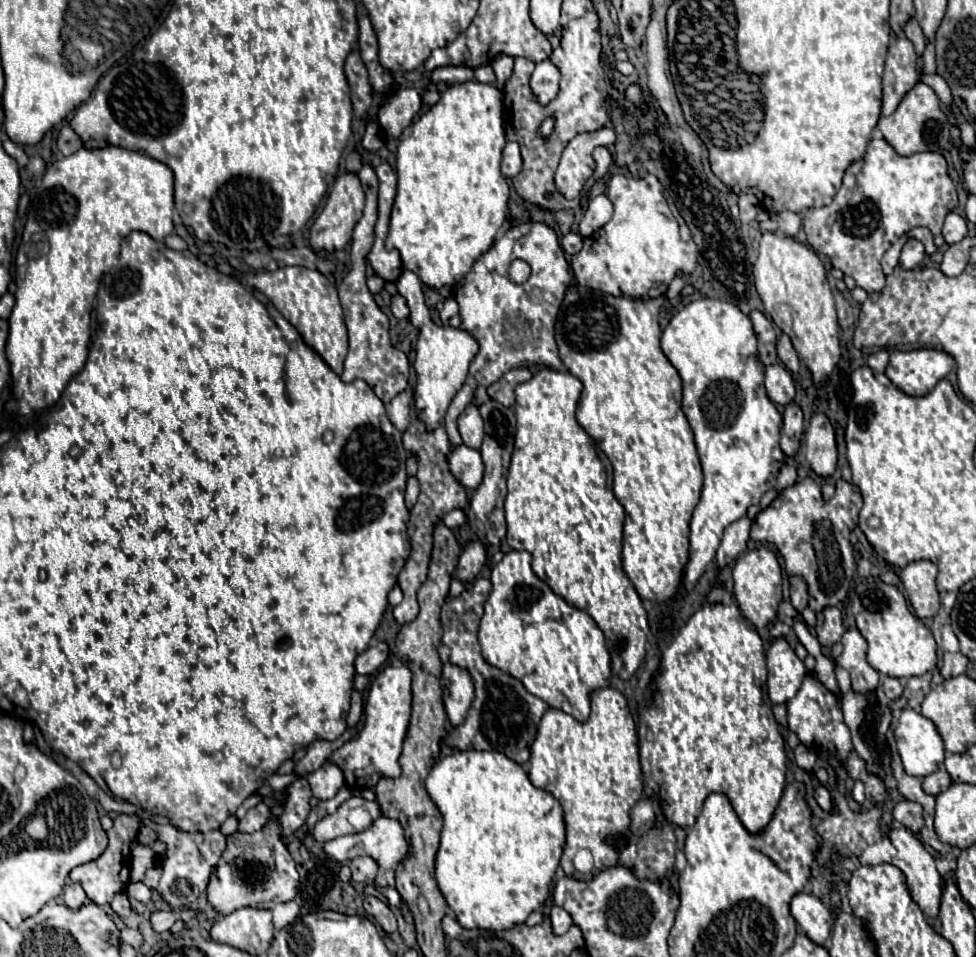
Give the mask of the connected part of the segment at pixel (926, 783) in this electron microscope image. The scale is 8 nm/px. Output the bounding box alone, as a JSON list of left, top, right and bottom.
[923,769,951,795]

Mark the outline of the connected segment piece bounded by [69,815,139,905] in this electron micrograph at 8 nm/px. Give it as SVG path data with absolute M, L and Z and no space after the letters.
M117 815L113 829L107 831L107 835L109 835L109 847L107 847L107 851L99 859L95 859L91 863L85 863L85 865L79 865L79 867L75 867L69 873L71 881L79 883L85 889L87 897L93 903L97 903L97 905L109 903L115 893L121 893L127 887L127 881L129 881L129 863L131 863L131 855L129 855L131 823L139 823L139 819L129 817L129 815Z

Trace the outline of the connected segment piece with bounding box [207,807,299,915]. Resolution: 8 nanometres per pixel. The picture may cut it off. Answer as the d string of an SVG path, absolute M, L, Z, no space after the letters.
M273 807L273 821L269 821L259 833L245 835L233 833L227 837L227 849L217 865L217 883L209 883L207 897L209 903L221 913L229 915L241 907L273 909L279 903L295 899L295 889L299 885L299 873L295 861L291 859L287 847L281 841L281 829L275 821L281 815L281 807Z

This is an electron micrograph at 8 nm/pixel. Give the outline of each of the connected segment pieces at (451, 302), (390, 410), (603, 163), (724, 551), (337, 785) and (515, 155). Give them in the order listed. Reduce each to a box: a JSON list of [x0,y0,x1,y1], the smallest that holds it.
[[439,297,459,325],[385,389,413,431],[593,147,611,179],[717,517,751,565],[305,763,345,799],[501,141,521,177]]

